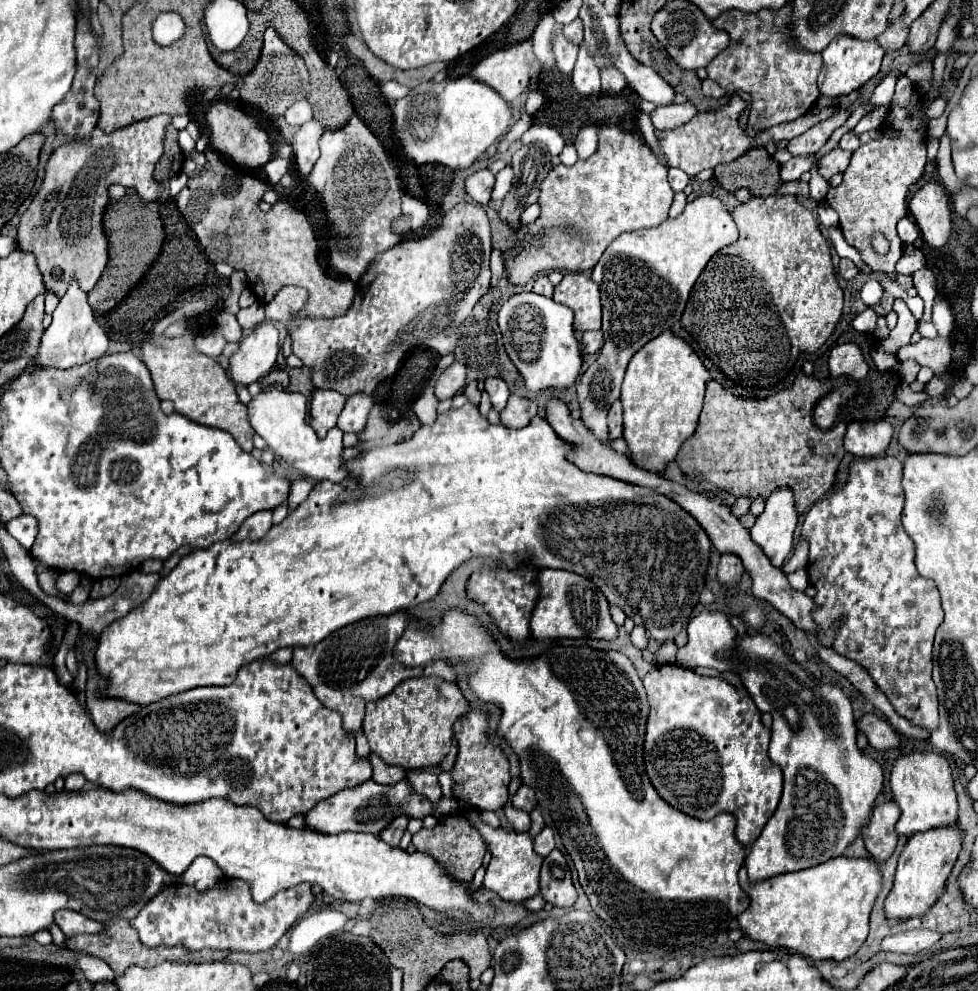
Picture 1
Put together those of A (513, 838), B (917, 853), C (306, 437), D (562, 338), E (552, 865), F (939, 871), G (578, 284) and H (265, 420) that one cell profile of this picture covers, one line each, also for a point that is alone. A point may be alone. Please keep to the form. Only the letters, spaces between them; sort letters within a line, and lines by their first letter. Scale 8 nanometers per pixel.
A
B F
C H
D
E
G

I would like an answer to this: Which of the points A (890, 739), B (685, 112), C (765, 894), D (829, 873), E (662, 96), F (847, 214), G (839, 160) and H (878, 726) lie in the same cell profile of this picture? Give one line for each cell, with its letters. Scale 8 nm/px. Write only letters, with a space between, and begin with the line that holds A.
A H
B
C D
E
F
G

